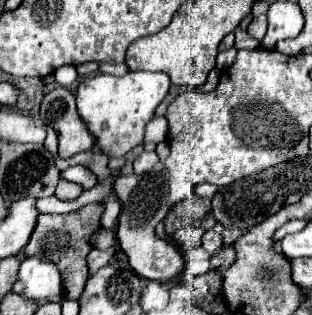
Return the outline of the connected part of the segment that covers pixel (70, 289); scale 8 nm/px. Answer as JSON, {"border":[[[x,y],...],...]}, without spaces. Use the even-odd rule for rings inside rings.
{"border":[[[91,203],[85,205],[73,213],[67,215],[39,215],[37,225],[31,233],[29,243],[25,245],[25,257],[35,257],[39,255],[41,259],[47,259],[59,267],[61,279],[63,279],[63,289],[67,299],[79,299],[85,283],[89,279],[89,269],[87,269],[87,253],[91,251],[91,233],[99,231],[99,219],[103,213],[101,203]]]}

